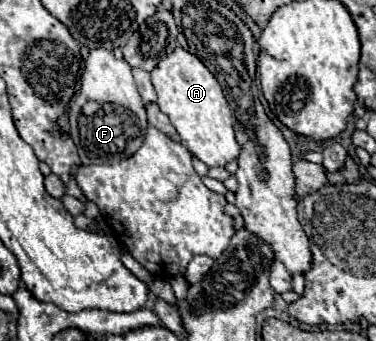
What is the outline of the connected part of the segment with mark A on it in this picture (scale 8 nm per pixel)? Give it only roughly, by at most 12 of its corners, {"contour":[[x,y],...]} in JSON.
{"contour":[[178,46],[150,74],[160,110],[206,166],[238,158],[218,80]]}

